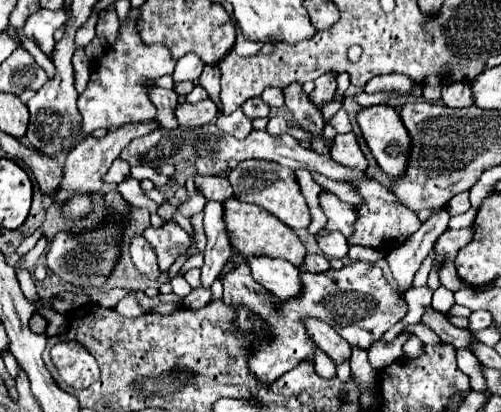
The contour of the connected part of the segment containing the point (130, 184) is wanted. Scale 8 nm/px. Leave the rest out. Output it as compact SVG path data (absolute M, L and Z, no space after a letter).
M130 177L118 184L117 190L131 206L138 205L138 207L147 207L151 211L150 221L152 226L160 227L164 224L164 221L157 216L158 205L144 195L138 180Z

